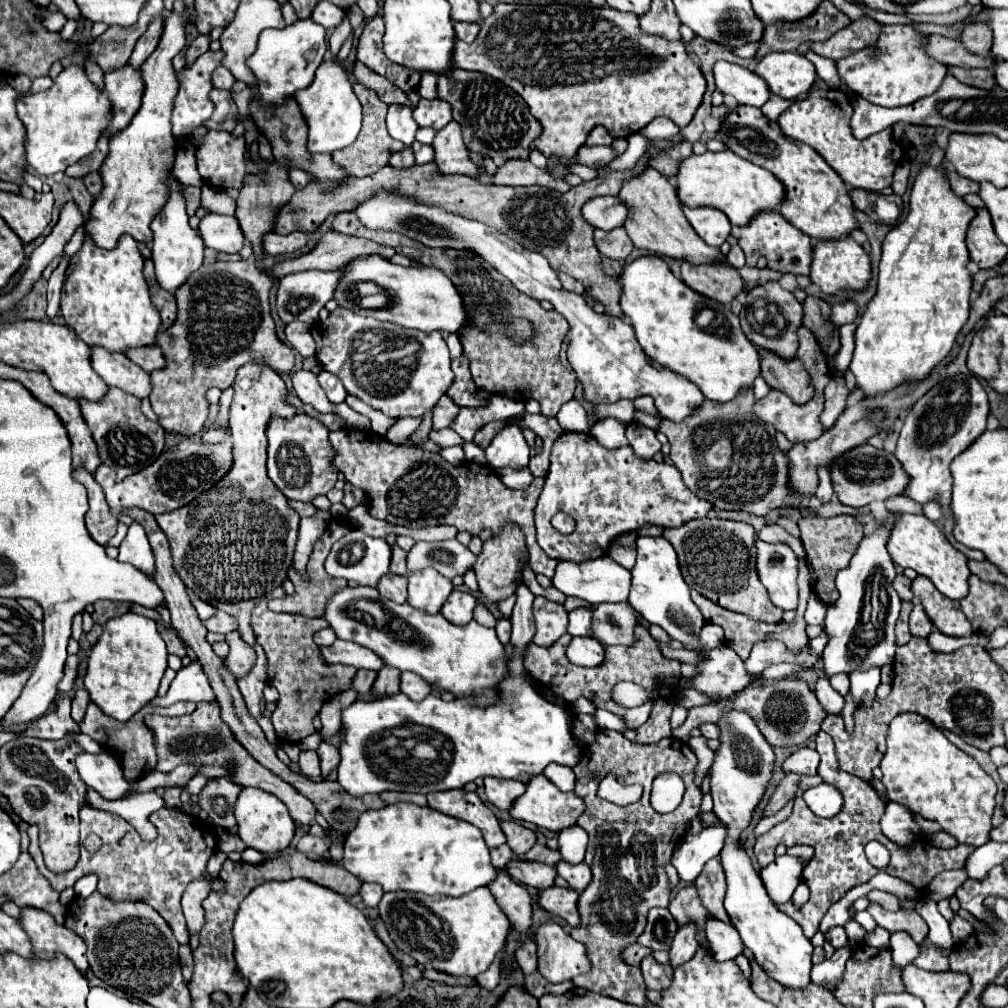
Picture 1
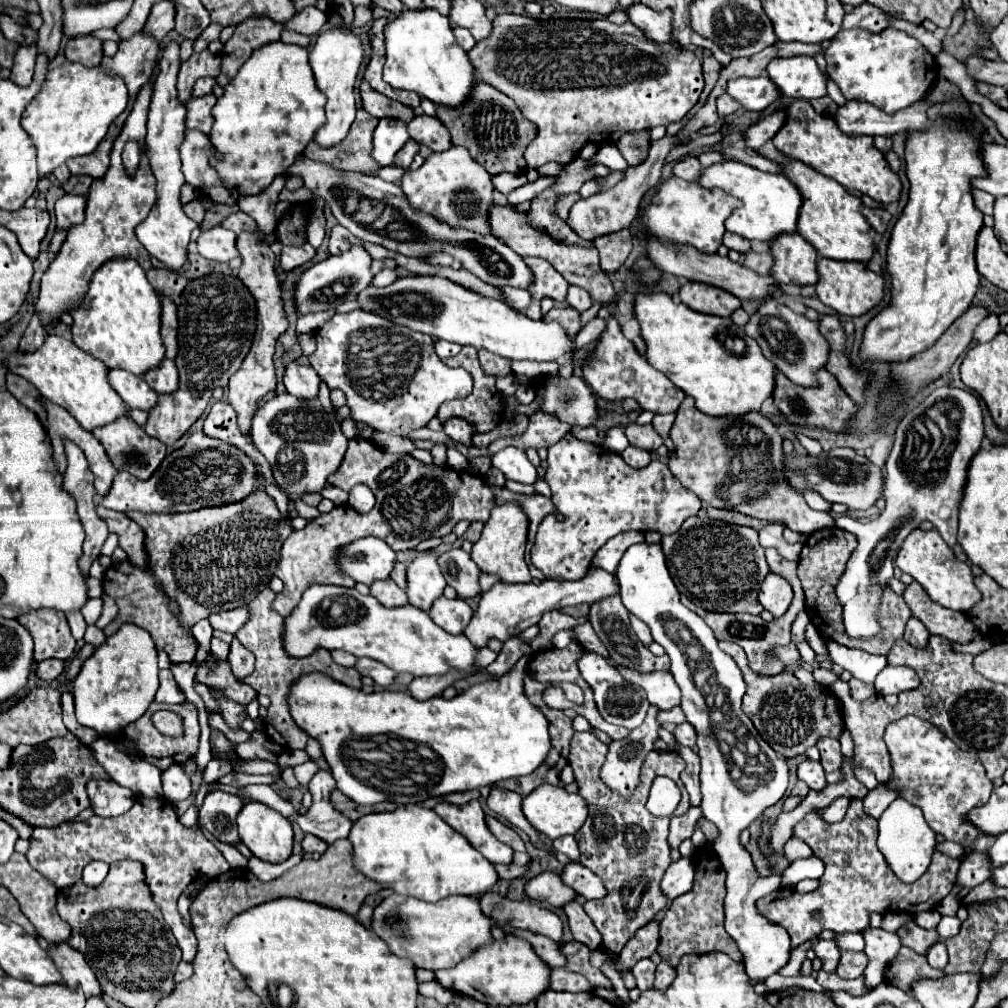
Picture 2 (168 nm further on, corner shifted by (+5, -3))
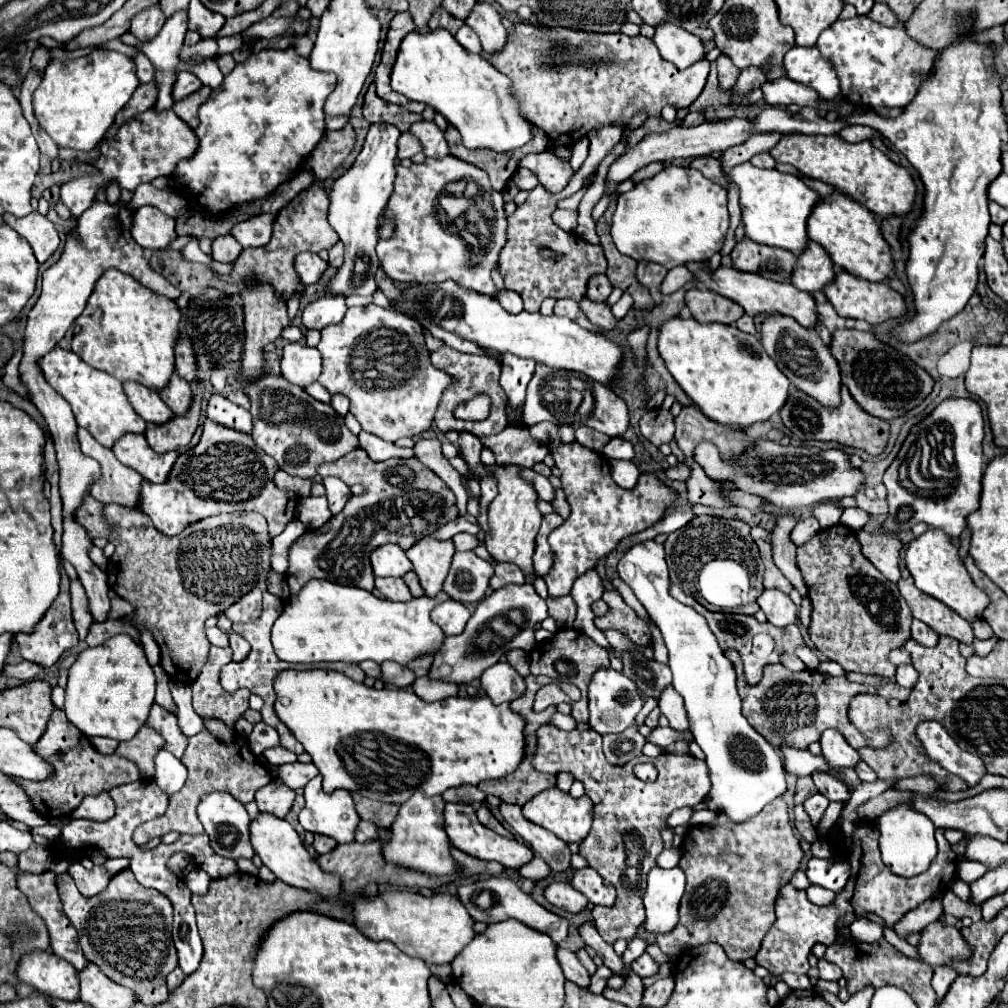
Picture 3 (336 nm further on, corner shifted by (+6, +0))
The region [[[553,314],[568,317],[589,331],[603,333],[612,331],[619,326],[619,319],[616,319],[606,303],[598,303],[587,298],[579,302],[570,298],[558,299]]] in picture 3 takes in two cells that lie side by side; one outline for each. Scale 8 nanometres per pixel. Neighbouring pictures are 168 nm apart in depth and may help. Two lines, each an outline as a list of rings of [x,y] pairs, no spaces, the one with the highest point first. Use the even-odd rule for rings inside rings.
[[[563,298],[556,300],[553,314],[560,317],[568,317],[572,321],[578,323],[580,327],[589,331],[598,331],[595,325],[588,320],[586,314],[580,309],[579,302],[573,301],[570,298]]]
[[[590,299],[579,301],[581,311],[586,314],[588,320],[598,328],[598,331],[608,332],[619,326],[619,319],[616,319],[610,307],[606,303],[598,303]]]

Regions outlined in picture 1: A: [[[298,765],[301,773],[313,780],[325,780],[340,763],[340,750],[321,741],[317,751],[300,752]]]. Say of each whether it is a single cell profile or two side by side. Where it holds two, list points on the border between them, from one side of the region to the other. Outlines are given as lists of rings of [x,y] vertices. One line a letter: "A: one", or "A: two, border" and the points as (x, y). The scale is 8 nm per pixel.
A: two, border (317, 751), (319, 765), (321, 779)

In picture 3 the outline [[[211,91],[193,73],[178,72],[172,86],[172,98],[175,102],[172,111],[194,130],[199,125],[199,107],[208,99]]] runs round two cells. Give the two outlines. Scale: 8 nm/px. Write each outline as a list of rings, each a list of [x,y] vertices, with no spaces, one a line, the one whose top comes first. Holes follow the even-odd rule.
[[[178,72],[172,86],[172,98],[174,98],[174,102],[181,101],[191,93],[195,93],[199,87],[203,87],[203,85],[196,75],[188,72]]]
[[[199,87],[195,93],[191,93],[188,97],[175,101],[172,111],[180,118],[181,121],[188,124],[191,129],[195,129],[199,125],[198,110],[199,107],[208,99],[212,89],[210,87]]]

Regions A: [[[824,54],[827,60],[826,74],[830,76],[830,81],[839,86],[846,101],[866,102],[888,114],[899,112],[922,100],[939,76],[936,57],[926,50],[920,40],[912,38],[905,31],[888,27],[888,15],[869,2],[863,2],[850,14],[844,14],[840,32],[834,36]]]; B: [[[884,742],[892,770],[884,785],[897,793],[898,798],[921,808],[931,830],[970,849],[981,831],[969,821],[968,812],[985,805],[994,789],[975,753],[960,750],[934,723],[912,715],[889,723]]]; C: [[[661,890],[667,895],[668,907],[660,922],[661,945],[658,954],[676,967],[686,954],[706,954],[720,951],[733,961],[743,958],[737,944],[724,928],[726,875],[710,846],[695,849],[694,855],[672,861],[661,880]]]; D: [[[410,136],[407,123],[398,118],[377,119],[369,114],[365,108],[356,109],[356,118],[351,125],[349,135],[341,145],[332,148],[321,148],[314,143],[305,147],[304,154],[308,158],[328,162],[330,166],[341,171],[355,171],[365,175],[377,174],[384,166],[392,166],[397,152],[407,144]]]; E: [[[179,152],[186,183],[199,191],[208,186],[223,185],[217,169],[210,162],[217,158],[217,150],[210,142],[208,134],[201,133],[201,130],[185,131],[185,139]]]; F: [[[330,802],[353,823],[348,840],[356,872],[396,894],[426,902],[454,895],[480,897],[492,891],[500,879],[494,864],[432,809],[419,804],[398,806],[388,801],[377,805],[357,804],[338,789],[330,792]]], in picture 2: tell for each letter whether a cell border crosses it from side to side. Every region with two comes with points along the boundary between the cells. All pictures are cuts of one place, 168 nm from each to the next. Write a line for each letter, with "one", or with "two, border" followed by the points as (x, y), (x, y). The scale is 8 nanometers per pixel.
A: two, border (887, 27), (880, 31), (869, 31), (864, 28), (849, 28), (840, 31)
B: one
C: two, border (694, 855), (695, 876), (691, 889), (681, 893), (669, 902)
D: two, border (379, 119), (373, 130), (372, 157), (382, 166)
E: one
F: two, border (399, 806), (391, 810), (366, 813), (353, 823)

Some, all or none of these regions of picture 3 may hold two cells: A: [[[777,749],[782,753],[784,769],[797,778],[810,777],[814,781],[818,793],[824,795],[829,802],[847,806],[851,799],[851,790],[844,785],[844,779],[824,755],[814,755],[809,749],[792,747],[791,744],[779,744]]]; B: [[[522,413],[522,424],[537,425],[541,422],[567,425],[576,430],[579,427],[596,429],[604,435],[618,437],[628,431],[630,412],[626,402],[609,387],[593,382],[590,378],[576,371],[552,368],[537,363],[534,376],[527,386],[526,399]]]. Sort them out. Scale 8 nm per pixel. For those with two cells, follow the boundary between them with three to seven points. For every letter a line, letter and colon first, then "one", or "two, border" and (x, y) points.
A: two, border (810, 775), (814, 773), (828, 773), (843, 784)
B: one

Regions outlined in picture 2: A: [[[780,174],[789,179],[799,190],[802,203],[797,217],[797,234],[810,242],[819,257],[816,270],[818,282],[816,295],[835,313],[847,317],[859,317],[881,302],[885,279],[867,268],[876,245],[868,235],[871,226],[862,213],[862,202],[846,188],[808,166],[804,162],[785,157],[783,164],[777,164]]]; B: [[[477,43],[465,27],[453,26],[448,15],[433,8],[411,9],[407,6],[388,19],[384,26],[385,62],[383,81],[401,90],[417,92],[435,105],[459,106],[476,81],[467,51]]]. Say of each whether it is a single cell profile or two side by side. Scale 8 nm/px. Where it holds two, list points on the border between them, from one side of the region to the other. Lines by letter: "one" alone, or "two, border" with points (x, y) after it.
A: two, border (819, 258), (824, 256), (866, 263)
B: two, border (453, 26), (452, 30), (456, 41), (466, 51)

